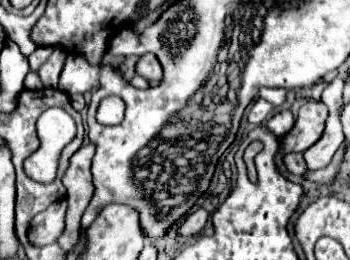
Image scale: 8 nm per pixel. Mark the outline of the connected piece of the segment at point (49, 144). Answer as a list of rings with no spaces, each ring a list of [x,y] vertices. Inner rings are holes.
[[[48,108],[38,118],[36,128],[40,138],[40,148],[38,152],[34,152],[34,156],[30,156],[30,160],[26,160],[24,168],[30,178],[50,182],[56,176],[62,148],[70,144],[76,136],[76,122],[62,108]]]

